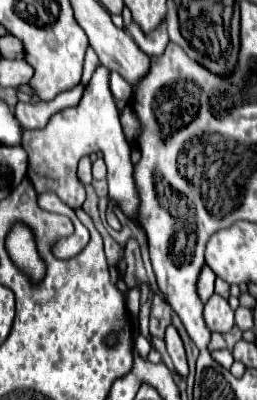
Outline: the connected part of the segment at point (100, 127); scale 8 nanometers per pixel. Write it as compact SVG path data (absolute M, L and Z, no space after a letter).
M99 67L93 73L91 81L85 85L83 99L75 109L67 107L55 113L43 129L23 129L21 147L25 147L29 155L27 177L31 179L31 183L35 183L35 191L55 191L73 209L79 209L85 201L83 183L77 177L77 163L81 157L101 151L107 166L108 196L117 201L119 209L127 215L127 219L131 219L135 225L141 225L135 217L139 199L133 179L131 147L121 131L119 111L109 91L109 71L105 67Z

